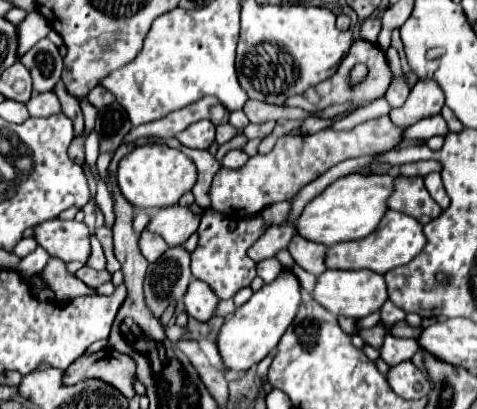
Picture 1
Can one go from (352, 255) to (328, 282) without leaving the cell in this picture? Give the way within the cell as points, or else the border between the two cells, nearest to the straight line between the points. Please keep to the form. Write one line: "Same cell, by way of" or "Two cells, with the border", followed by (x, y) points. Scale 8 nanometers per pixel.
Two cells, with the border (328, 268), (336, 270), (370, 269), (375, 273), (384, 274)

